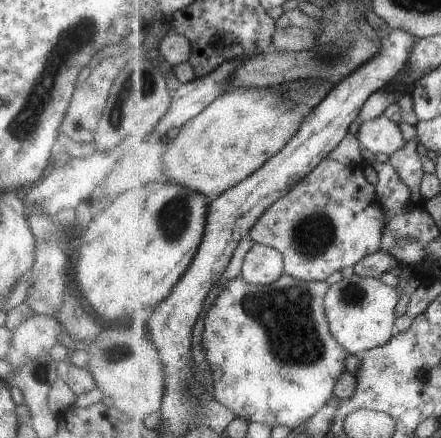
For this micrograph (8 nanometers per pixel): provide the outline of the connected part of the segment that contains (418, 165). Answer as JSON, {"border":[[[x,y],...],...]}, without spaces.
{"border":[[[414,136],[411,140],[412,144],[406,144],[404,148],[397,150],[389,156],[388,162],[394,166],[402,180],[407,184],[409,198],[413,198],[413,203],[416,204],[423,199],[421,194],[421,184],[424,180],[424,164],[418,152],[416,152],[417,137]]]}

